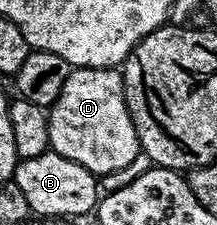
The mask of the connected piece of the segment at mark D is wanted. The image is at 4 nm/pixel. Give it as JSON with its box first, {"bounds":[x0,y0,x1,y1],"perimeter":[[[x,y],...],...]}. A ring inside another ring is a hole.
{"bounds":[49,66,140,176],"perimeter":[[[84,66],[72,69],[61,96],[49,108],[51,150],[81,164],[89,173],[102,176],[125,168],[140,154],[133,120],[123,95],[123,76],[118,69]]]}

